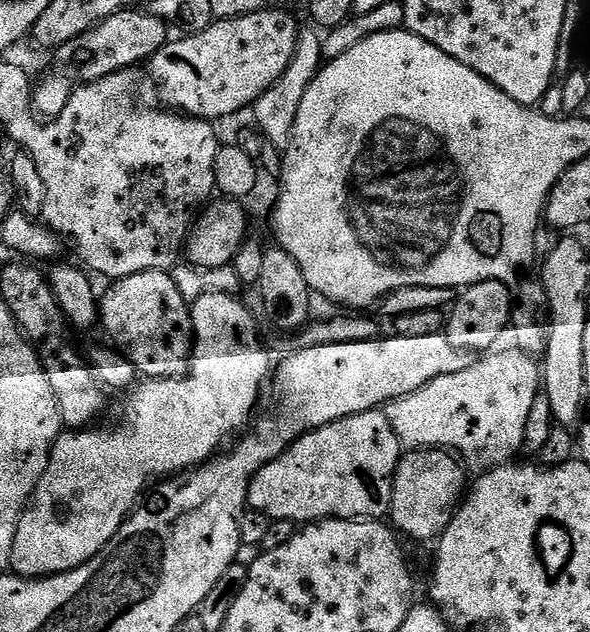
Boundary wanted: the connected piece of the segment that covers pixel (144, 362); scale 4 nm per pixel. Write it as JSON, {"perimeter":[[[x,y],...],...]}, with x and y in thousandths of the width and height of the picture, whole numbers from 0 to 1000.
{"perimeter":[[[247,429],[197,441],[171,467],[171,517],[181,522],[190,544],[229,581],[237,595],[251,600],[300,600],[315,589],[324,571],[327,525],[319,475],[300,457],[295,440],[280,429]]]}

